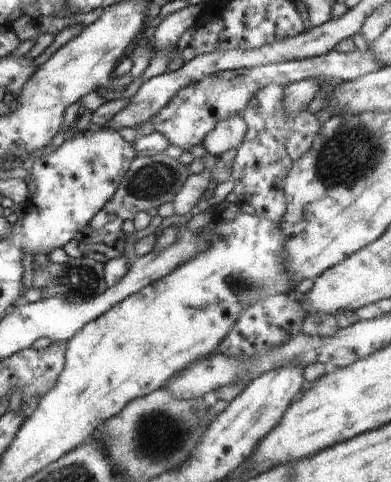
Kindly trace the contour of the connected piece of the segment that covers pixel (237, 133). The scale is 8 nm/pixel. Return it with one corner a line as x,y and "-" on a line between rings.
231,116
229,120
223,120
211,130
211,132
203,140
202,146
214,157
219,158
223,152
231,149
239,148
245,140
247,132
247,124
243,117

